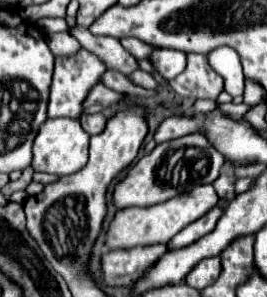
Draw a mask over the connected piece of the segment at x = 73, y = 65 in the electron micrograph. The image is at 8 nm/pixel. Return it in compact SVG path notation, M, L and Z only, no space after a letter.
M79 50L79 54L71 58L55 58L47 116L77 118L81 114L81 102L87 96L87 90L99 82L103 72L103 62L85 50Z

